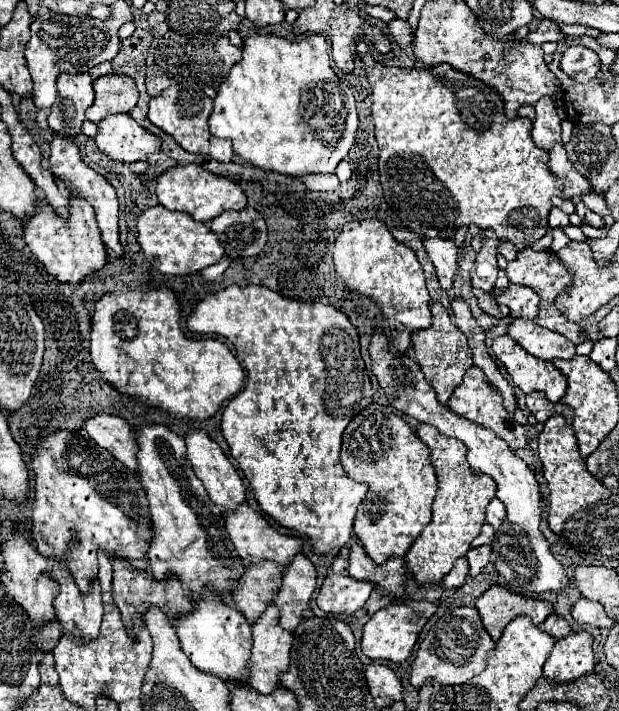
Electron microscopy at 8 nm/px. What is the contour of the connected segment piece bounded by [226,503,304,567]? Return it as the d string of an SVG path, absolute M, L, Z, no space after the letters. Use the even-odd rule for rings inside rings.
M246 503L242 507L238 507L238 511L234 511L234 513L226 513L226 529L228 529L228 535L230 535L238 555L250 563L274 561L280 567L286 567L286 563L290 563L298 553L302 553L304 543L300 537L282 535L260 513L252 511Z

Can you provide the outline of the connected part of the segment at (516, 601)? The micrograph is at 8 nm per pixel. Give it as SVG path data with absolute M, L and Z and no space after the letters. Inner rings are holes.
M492 585L480 595L480 599L476 599L476 609L490 637L498 641L504 627L518 615L528 615L534 625L544 623L544 619L552 613L552 603L542 599L526 599L504 585Z

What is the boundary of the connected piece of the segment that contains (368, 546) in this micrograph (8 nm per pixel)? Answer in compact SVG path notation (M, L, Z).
M372 403L346 427L340 461L350 479L368 483L368 493L354 519L354 533L362 541L366 553L378 565L392 557L404 557L430 523L430 507L438 489L428 447L390 405Z

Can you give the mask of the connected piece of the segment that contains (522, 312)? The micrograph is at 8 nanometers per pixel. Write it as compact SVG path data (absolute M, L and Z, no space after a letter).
M510 283L504 291L494 289L492 295L494 295L496 303L506 305L510 309L510 317L512 319L518 319L518 317L522 317L522 319L534 319L538 315L540 297L530 287Z

